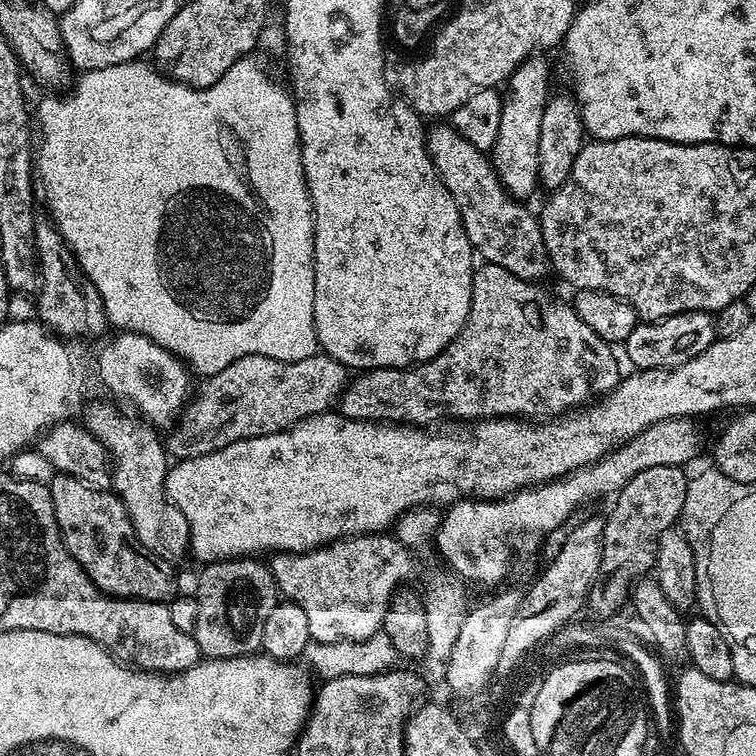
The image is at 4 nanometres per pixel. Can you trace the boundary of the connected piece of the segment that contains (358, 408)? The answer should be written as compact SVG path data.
M481 263L472 274L472 301L470 302L470 314L462 326L462 330L448 345L446 345L434 358L424 361L410 368L369 368L361 371L360 376L351 381L344 389L344 395L338 401L338 411L342 416L349 416L351 420L370 420L401 426L432 426L435 420L444 416L448 411L456 420L483 421L485 418L560 418L597 398L615 390L616 385L622 379L620 364L616 361L613 345L607 344L586 322L578 318L578 314L567 303L559 304L556 300L548 300L546 293L531 280L523 280L510 270L502 270L502 266Z

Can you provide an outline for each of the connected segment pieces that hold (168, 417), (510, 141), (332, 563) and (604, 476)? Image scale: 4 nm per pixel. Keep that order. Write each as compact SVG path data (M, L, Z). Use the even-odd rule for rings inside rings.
M120 332L113 340L107 340L103 341L105 344L96 352L97 378L114 395L129 400L141 412L137 413L157 429L166 427L172 419L173 423L190 400L188 387L191 386L192 380L188 377L188 365L173 352L167 352L150 338L140 336L136 332Z
M543 55L527 56L514 70L514 74L506 81L506 89L502 96L502 122L498 122L498 138L490 153L492 169L498 174L504 189L514 200L531 201L531 196L538 192L540 175L538 174L538 138L542 135L542 110L546 110L546 102L550 99L548 92L548 64Z
M367 532L364 536L350 536L334 544L325 544L312 552L277 552L271 557L270 567L279 595L285 601L302 606L310 622L313 641L336 643L339 640L368 640L383 629L388 608L398 589L407 585L404 583L416 568L412 556L395 535Z
M692 418L663 420L607 452L602 459L577 468L558 480L537 484L503 498L465 498L456 501L443 513L440 521L438 545L441 558L450 567L460 568L459 579L469 585L485 584L492 589L503 585L503 580L508 576L508 567L512 564L512 548L534 551L543 542L544 536L558 531L583 504L599 496L611 497L619 493L626 482L634 478L634 474L650 466L688 466L700 452L700 432L696 424L697 421Z

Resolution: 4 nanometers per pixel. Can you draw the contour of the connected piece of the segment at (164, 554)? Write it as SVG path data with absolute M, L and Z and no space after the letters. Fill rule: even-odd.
M96 408L92 417L86 420L86 427L100 439L102 446L108 451L112 461L112 488L122 501L138 540L157 559L178 564L184 556L187 557L191 549L189 523L176 504L169 500L164 489L170 459L164 453L159 438L155 436L157 433L143 419L135 419L115 416L108 408Z

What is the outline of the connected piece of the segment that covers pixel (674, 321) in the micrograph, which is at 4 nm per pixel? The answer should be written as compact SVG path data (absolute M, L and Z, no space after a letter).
M683 312L666 317L665 320L637 322L630 338L626 338L622 351L628 355L633 369L645 372L659 368L677 368L690 358L698 358L718 339L715 319L707 312Z

